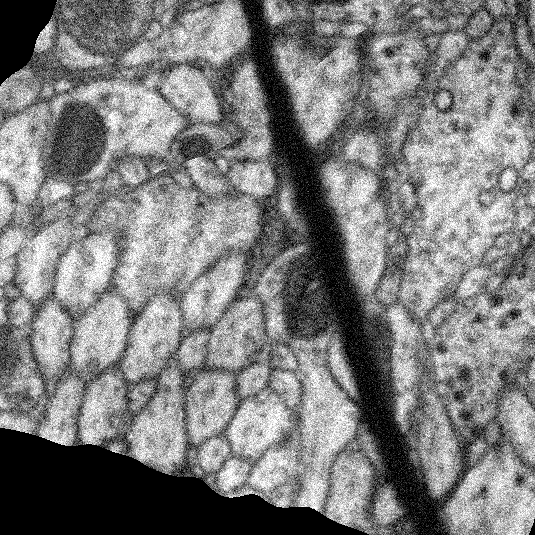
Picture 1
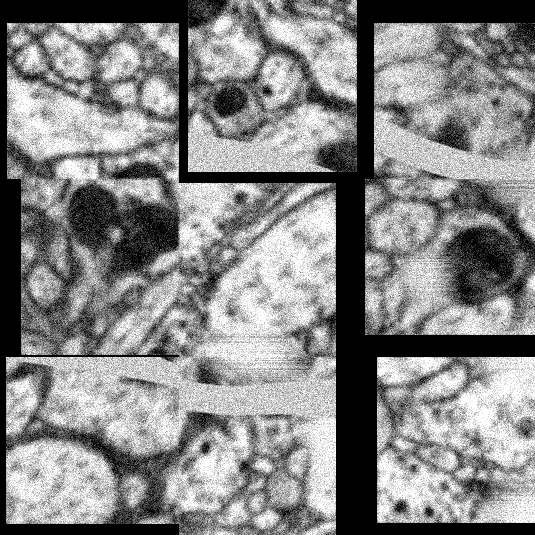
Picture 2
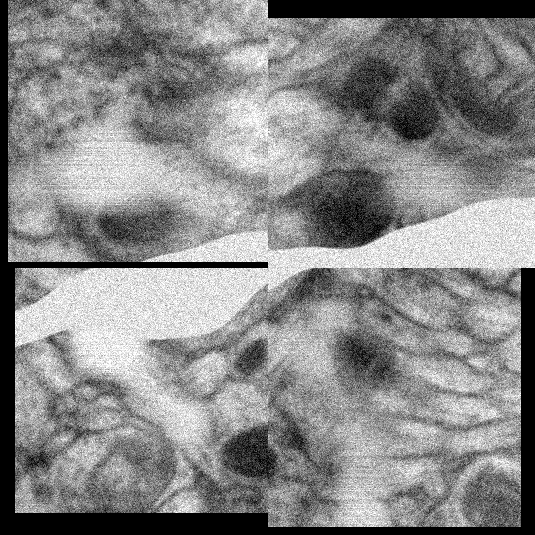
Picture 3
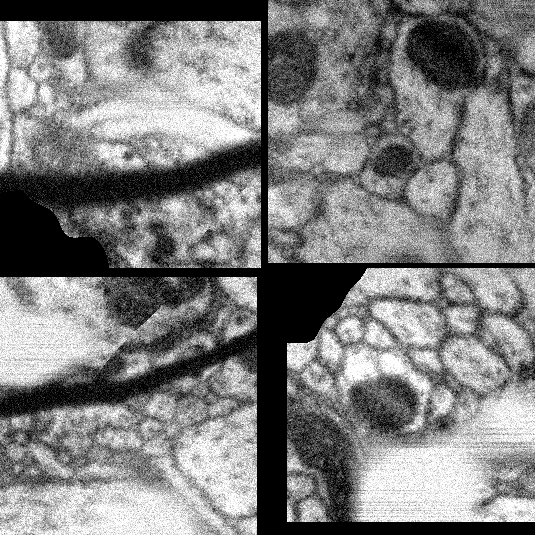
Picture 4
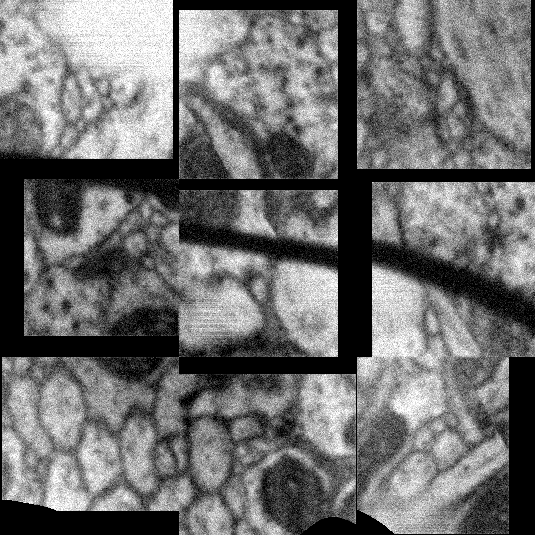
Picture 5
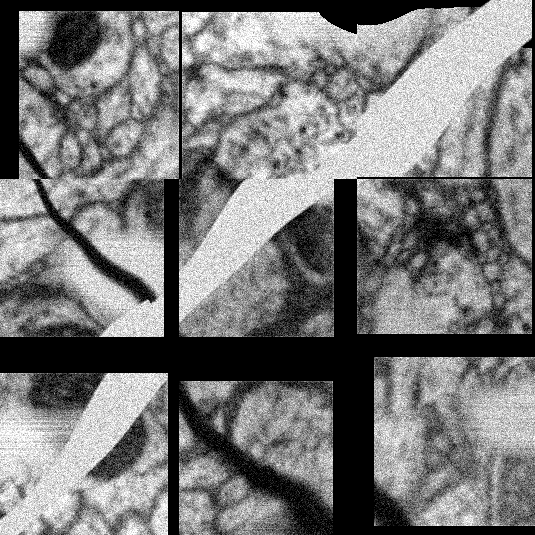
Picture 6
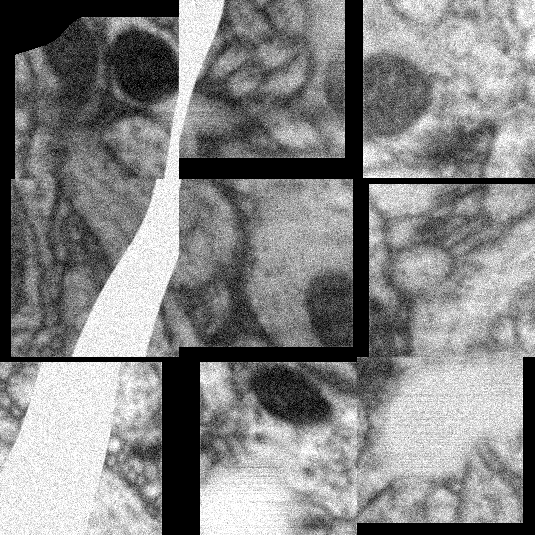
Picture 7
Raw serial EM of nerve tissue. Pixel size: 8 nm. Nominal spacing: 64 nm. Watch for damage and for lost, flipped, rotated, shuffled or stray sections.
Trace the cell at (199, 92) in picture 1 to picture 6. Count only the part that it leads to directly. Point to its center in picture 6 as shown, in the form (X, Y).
(96, 228)

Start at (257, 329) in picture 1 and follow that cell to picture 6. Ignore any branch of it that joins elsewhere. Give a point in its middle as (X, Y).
(199, 514)

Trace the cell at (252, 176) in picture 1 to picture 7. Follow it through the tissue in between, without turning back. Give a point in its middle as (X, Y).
(401, 192)

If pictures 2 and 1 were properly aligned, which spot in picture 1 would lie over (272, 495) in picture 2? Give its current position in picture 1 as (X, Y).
(461, 13)

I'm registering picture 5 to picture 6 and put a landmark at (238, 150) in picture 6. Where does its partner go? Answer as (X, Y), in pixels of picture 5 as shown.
(224, 89)

